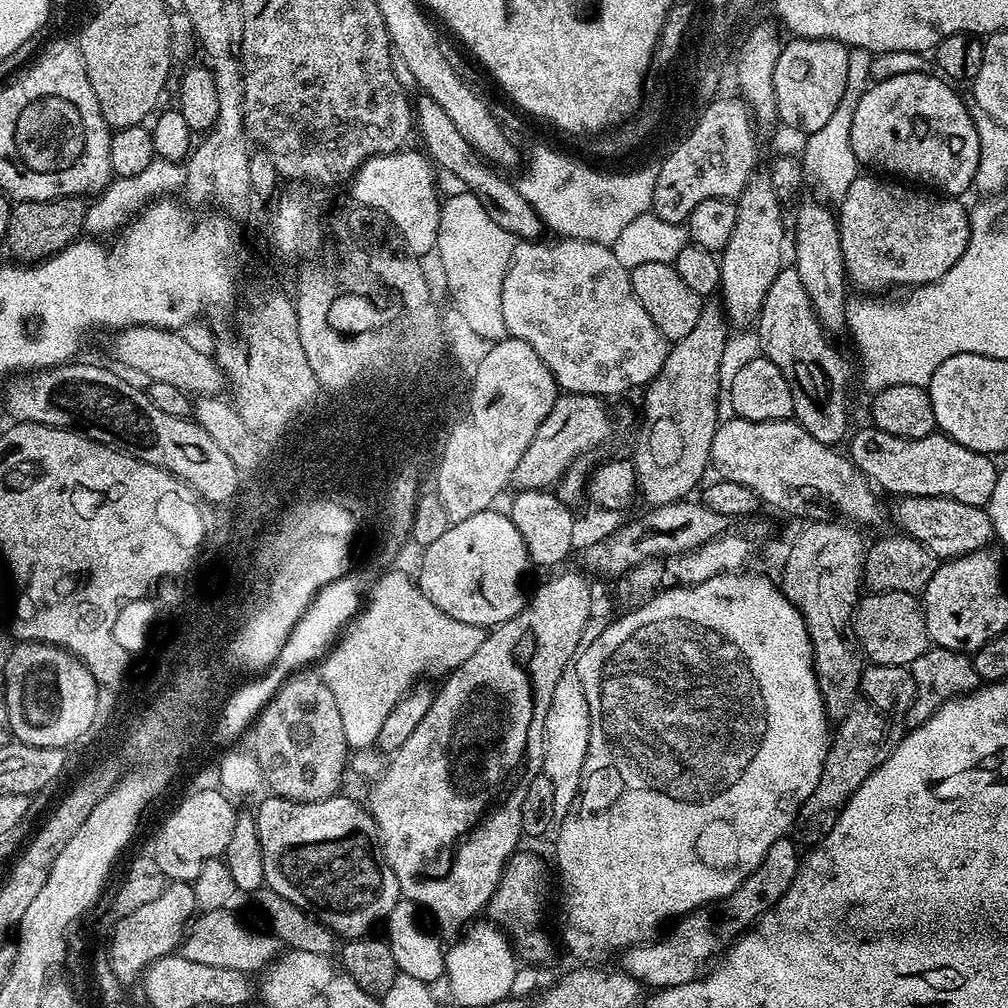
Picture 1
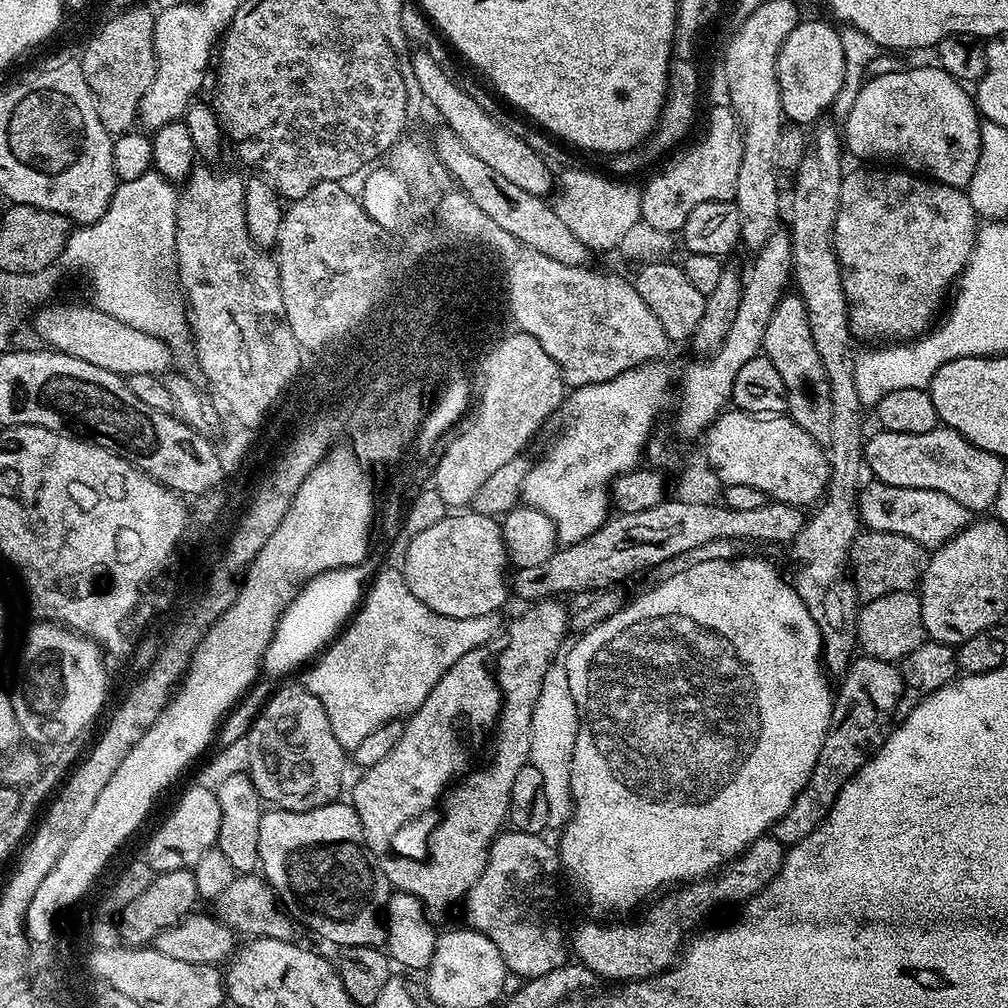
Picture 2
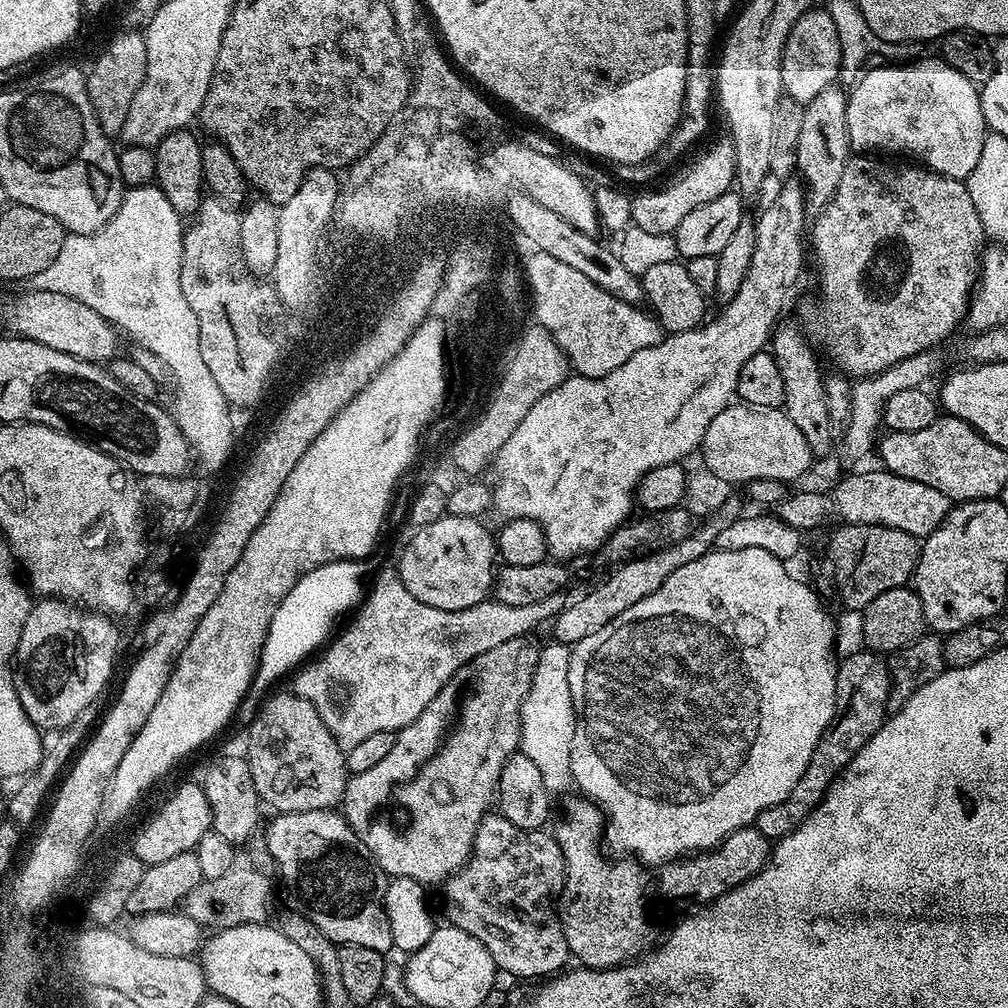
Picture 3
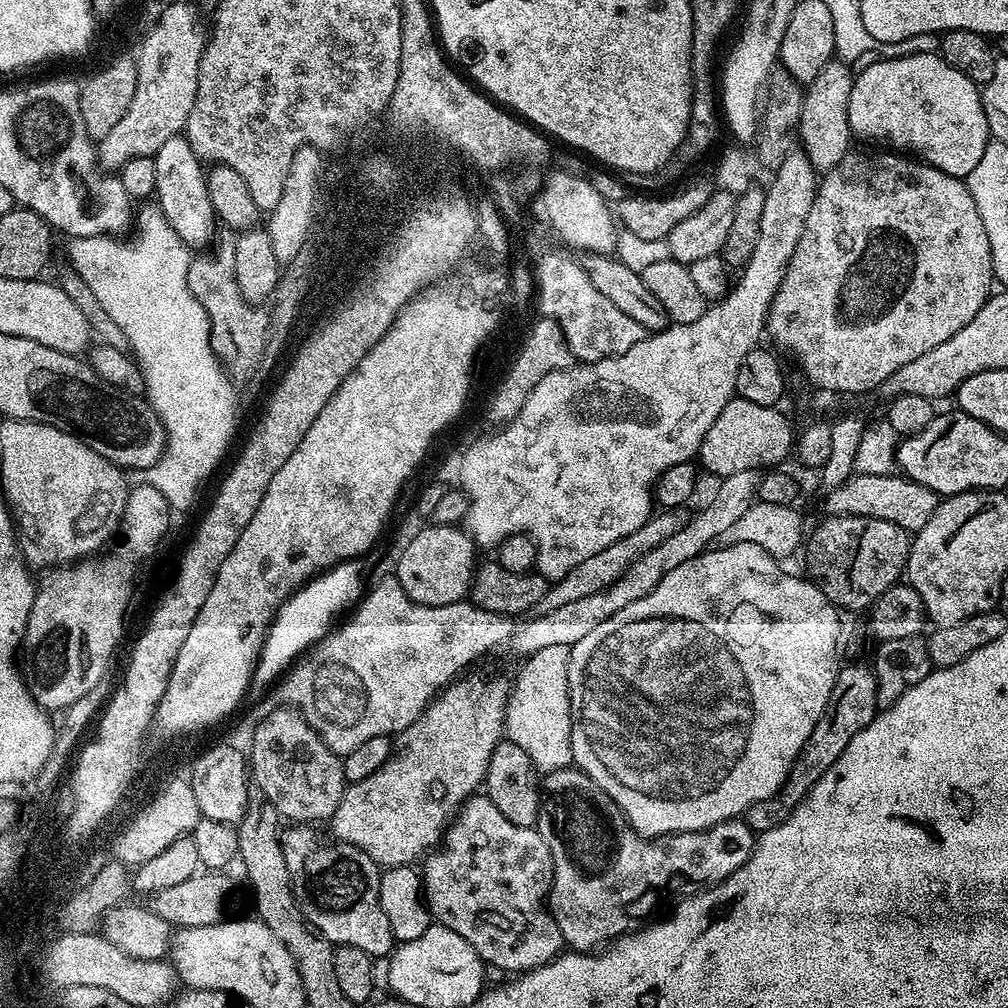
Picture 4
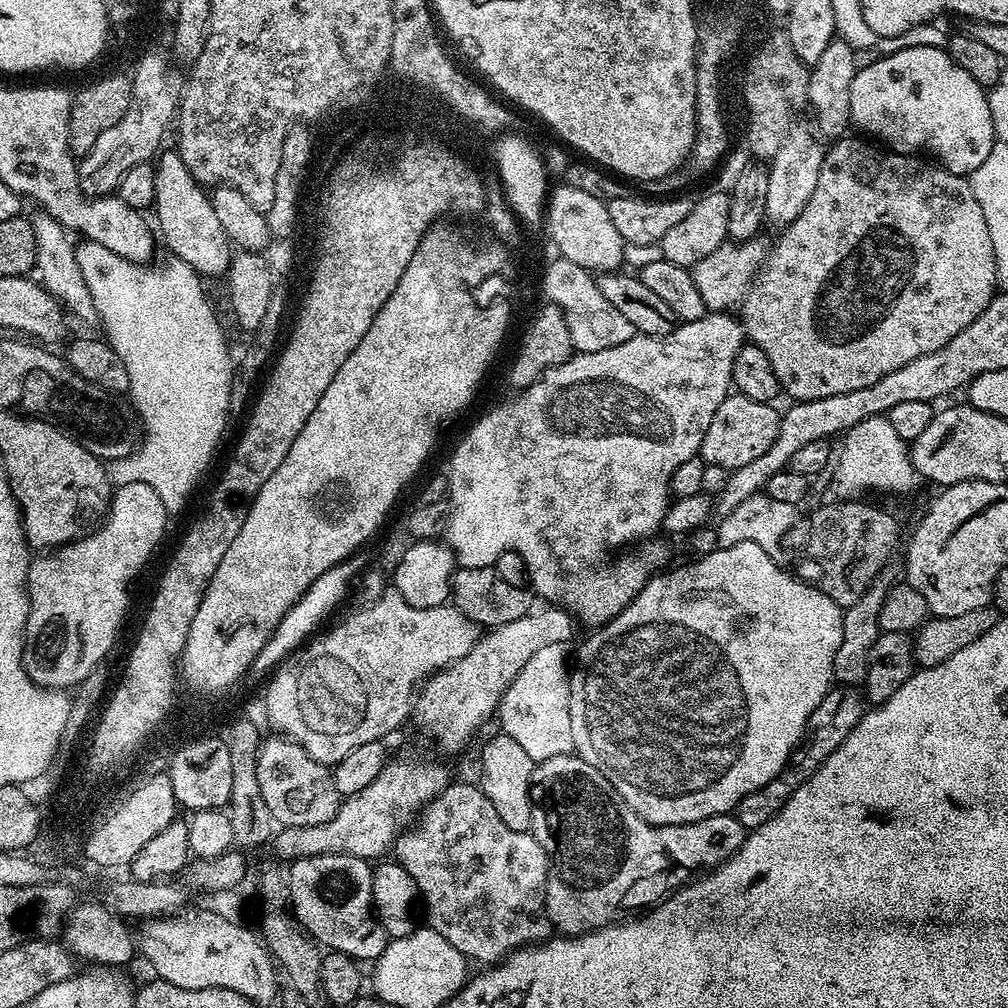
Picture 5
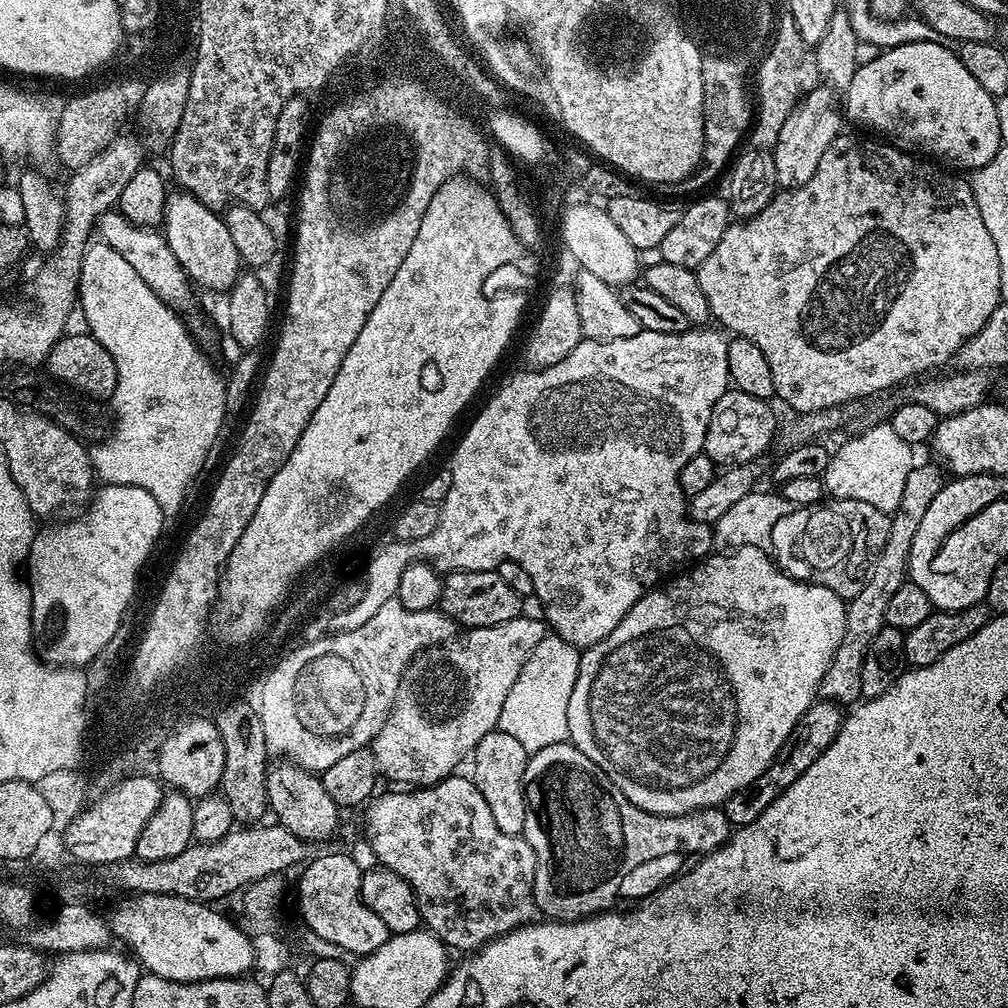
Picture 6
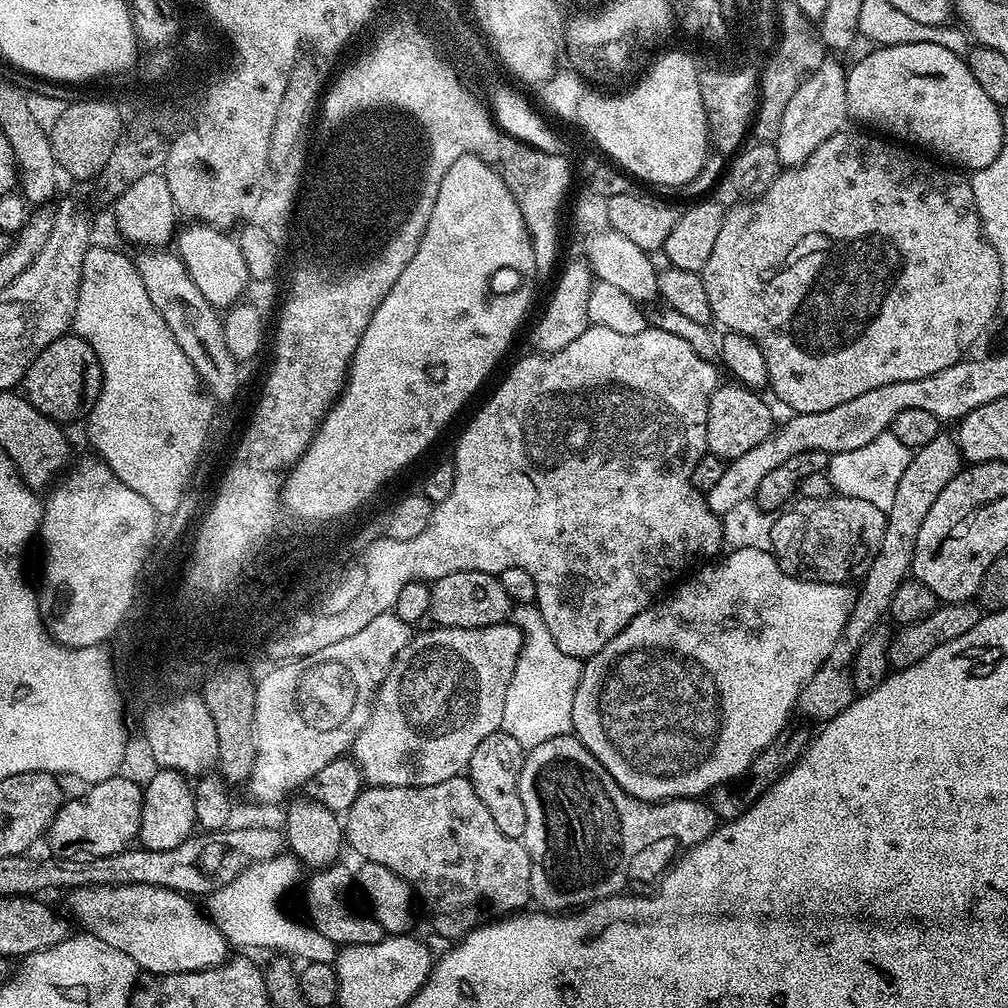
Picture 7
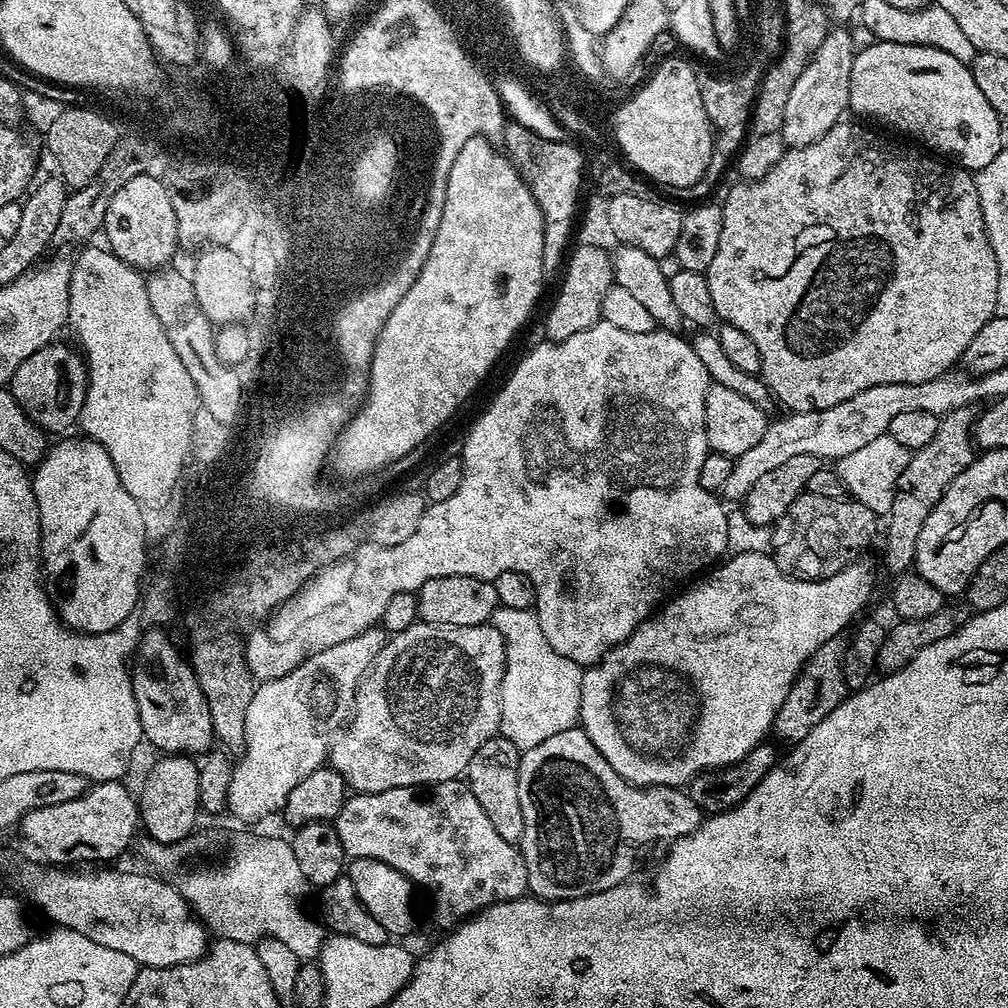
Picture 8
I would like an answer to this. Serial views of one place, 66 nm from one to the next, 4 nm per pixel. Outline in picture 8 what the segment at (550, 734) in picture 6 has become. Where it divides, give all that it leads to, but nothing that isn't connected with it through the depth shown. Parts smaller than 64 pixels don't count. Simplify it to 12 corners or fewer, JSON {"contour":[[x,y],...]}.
{"contour":[[498,607],[499,735],[523,750],[577,727],[584,668],[532,608]]}

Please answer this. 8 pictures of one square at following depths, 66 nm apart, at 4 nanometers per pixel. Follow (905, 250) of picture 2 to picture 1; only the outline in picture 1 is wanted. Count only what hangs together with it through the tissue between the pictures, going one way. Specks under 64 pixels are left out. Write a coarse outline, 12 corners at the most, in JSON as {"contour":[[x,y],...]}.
{"contour":[[876,174],[838,202],[847,279],[928,284],[958,262],[969,209]]}

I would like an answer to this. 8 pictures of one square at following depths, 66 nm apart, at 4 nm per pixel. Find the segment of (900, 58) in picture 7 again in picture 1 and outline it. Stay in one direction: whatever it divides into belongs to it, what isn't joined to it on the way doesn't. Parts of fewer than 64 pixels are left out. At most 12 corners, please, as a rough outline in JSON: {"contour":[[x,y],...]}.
{"contour":[[930,72],[865,87],[869,169],[960,198],[978,130]]}

